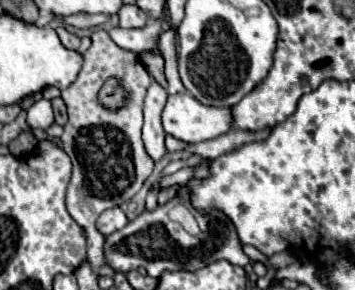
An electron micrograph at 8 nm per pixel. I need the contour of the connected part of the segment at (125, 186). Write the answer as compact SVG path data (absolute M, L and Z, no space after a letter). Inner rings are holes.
M96 30L90 38L92 46L84 54L84 66L76 82L62 90L62 100L68 108L68 122L64 124L60 140L62 150L72 160L72 176L66 188L66 208L70 216L86 230L90 266L100 268L104 266L104 236L96 230L96 218L106 208L118 204L118 198L108 196L134 196L154 168L154 160L146 156L146 148L142 144L142 104L152 78L146 66L140 62L140 56L116 46L108 32ZM110 76L120 78L130 92L126 106L116 112L102 108L96 100L98 88ZM72 190L80 190L78 196L72 196Z

